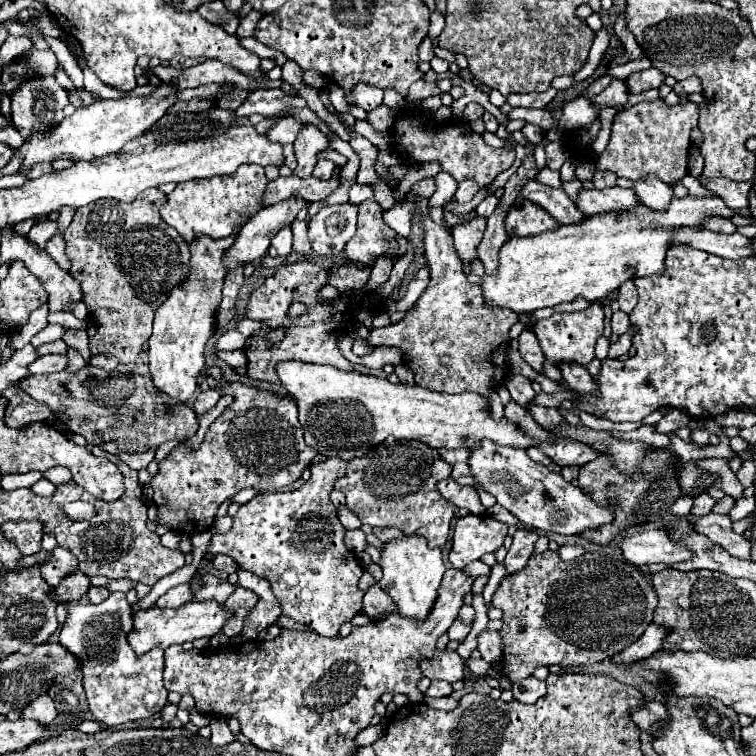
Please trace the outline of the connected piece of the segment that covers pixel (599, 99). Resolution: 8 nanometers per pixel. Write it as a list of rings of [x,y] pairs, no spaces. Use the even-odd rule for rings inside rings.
[[[613,80],[603,92],[589,98],[589,102],[597,108],[597,116],[599,116],[599,112],[603,108],[615,108],[619,104],[625,104],[627,98],[629,98],[629,92],[625,88],[625,82],[623,80]]]

